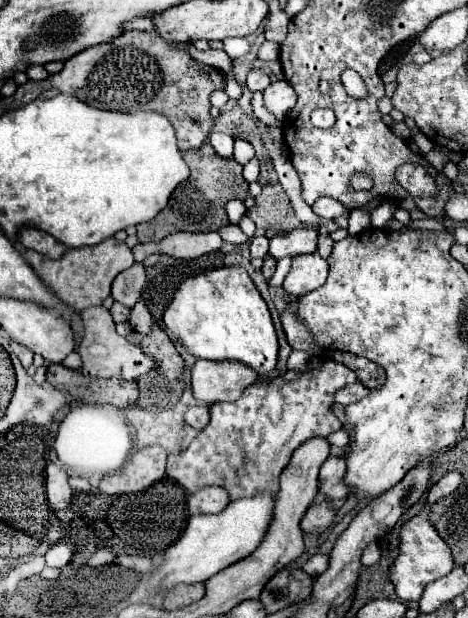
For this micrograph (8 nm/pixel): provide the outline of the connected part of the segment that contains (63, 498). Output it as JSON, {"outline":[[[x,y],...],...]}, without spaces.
{"outline":[[[48,463],[46,467],[46,495],[54,511],[66,509],[72,499],[72,487],[68,483],[68,475],[56,463]]]}

